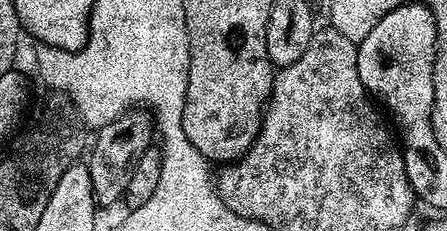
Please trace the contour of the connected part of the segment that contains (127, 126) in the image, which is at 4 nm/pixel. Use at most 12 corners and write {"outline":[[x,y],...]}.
{"outline":[[129,109],[103,124],[87,160],[97,204],[119,204],[154,119]]}

